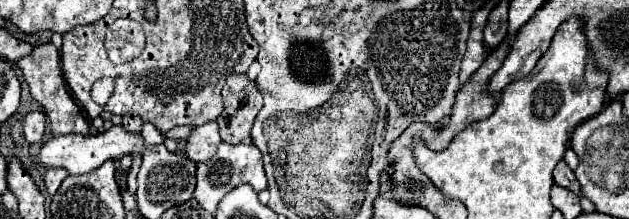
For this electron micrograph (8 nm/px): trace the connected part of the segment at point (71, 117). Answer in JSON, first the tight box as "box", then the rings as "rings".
{"box":[17,43,89,135],"rings":[[[45,43],[45,45],[35,47],[17,65],[23,71],[23,79],[27,81],[33,99],[43,105],[53,135],[61,135],[61,133],[81,133],[81,135],[89,135],[89,123],[83,117],[81,107],[75,103],[75,99],[67,91],[65,77],[63,77],[63,71],[61,71],[61,57],[59,57],[59,51],[57,51],[57,47],[53,43]]]}

